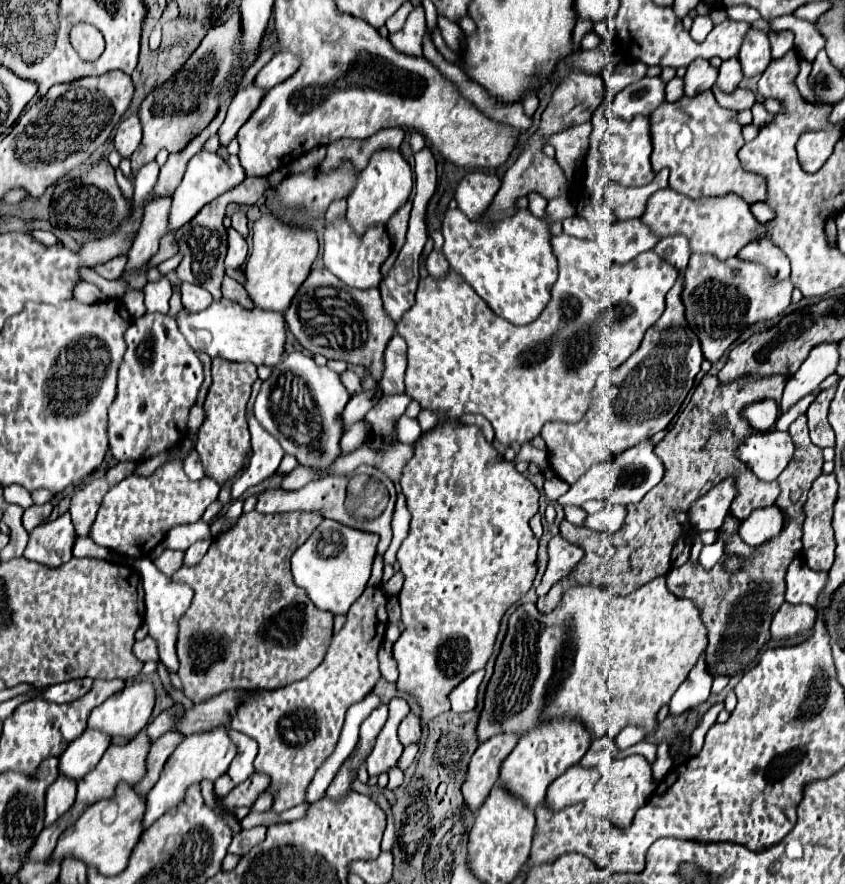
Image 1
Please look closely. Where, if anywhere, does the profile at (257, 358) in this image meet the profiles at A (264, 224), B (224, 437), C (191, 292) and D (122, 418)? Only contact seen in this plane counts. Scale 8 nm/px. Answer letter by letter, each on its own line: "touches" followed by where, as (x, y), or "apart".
A: touches (269, 310)
B: touches (235, 361)
C: touches (197, 311)
D: touches (185, 337)

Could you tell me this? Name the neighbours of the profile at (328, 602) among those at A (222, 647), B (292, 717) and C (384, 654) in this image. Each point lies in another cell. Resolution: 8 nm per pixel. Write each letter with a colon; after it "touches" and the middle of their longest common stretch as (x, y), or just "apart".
A: touches (299, 585)
B: touches (357, 599)
C: apart

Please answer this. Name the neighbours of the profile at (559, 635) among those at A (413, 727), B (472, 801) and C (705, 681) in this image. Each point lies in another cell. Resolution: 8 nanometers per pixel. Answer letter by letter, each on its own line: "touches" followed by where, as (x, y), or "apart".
A: apart
B: touches (501, 733)
C: touches (685, 679)

